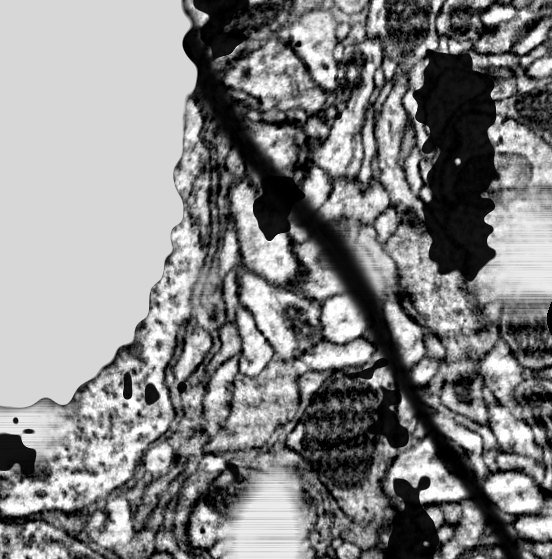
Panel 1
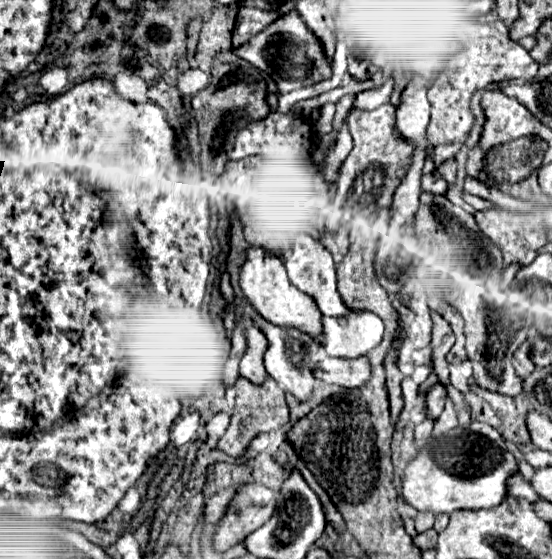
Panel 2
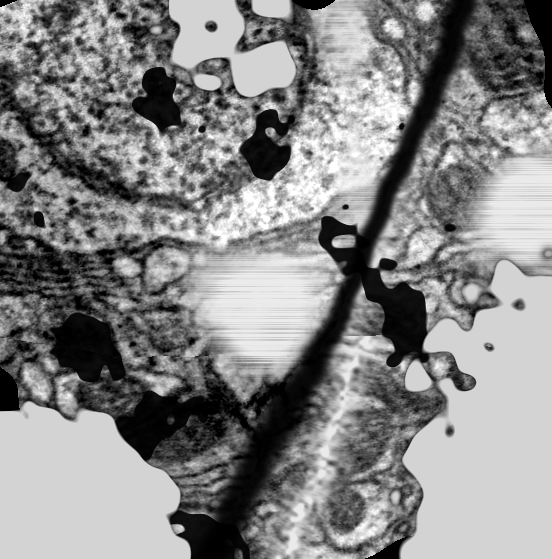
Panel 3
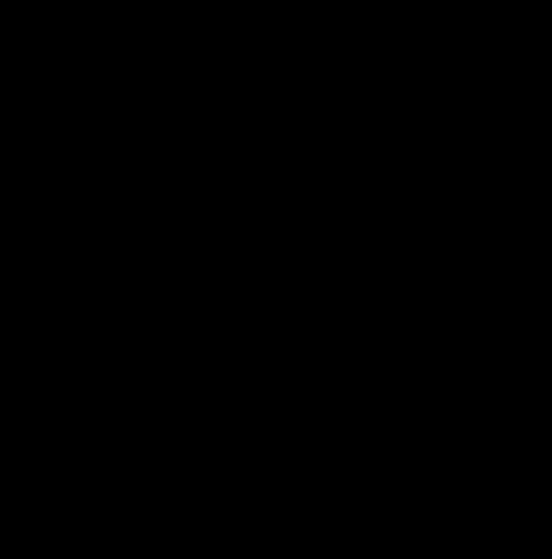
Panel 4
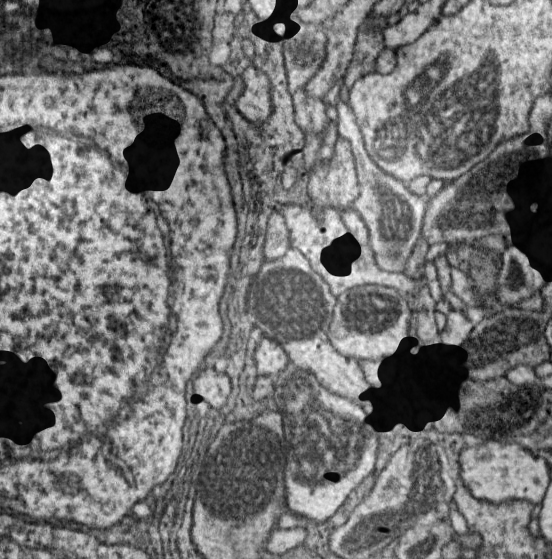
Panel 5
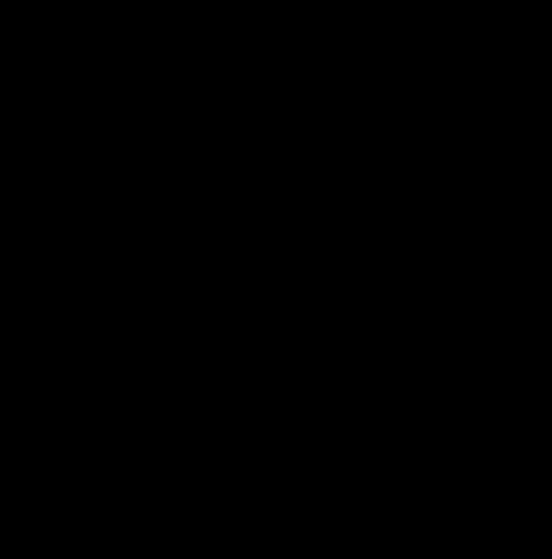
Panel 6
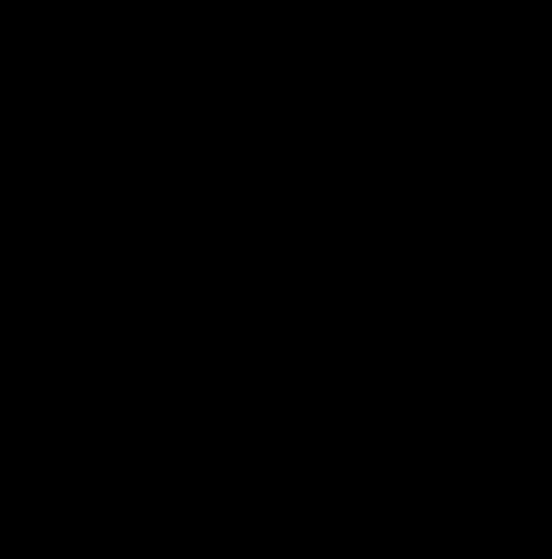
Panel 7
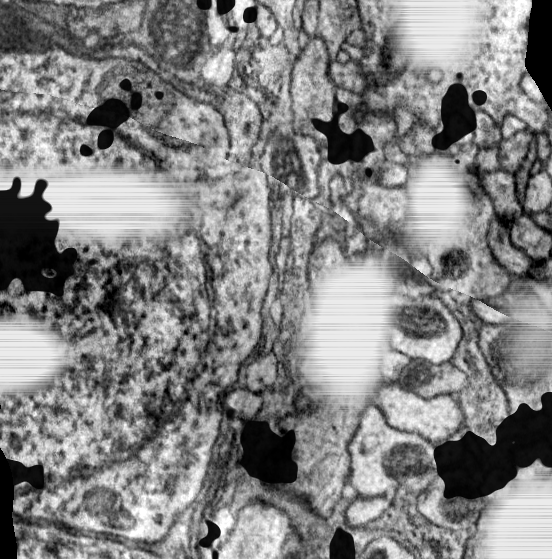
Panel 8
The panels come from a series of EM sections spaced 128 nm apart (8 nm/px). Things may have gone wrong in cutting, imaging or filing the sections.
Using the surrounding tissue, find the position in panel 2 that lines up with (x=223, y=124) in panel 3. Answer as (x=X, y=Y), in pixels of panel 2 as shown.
(x=106, y=266)

